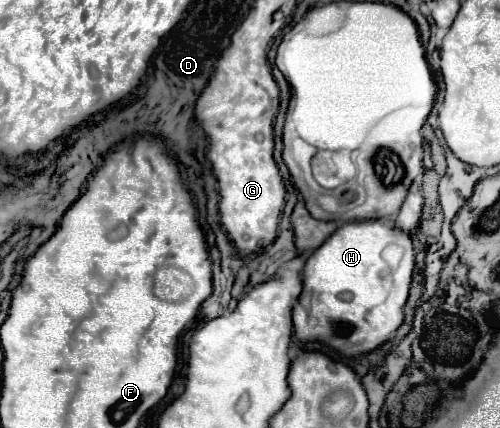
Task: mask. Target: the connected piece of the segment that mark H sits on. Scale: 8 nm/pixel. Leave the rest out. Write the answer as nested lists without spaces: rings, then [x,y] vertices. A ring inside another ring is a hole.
[[[388,219],[380,221],[352,221],[336,229],[306,261],[304,265],[304,287],[294,307],[294,337],[302,343],[320,341],[340,355],[358,357],[378,349],[384,341],[404,321],[404,303],[408,299],[412,271],[414,271],[414,245],[408,233],[394,229],[394,223]],[[340,293],[352,293],[352,301],[342,301]]]

